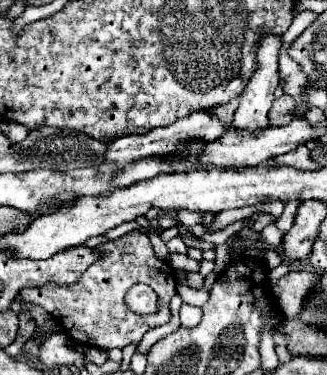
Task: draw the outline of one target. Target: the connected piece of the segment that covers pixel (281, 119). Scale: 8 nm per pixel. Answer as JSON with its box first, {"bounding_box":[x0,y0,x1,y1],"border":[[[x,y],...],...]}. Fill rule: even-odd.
{"bounding_box":[269,96,295,126],"border":[[[283,96],[275,100],[275,106],[271,108],[269,122],[271,126],[285,126],[293,120],[293,110],[295,110],[295,100],[291,96]]]}

